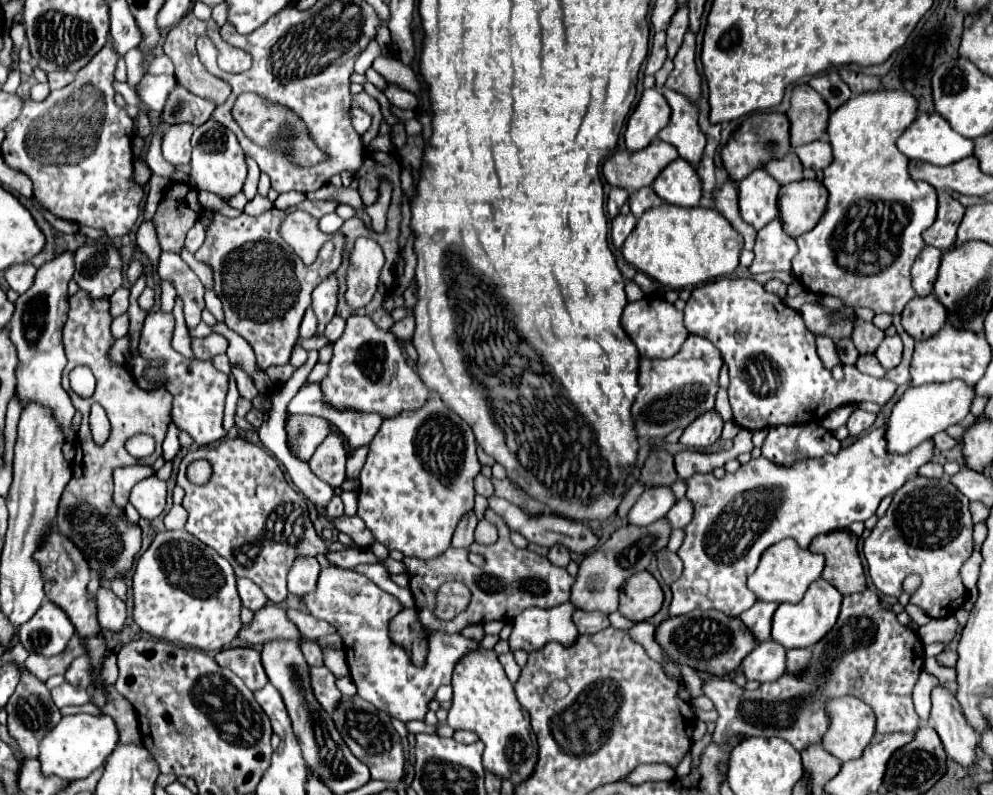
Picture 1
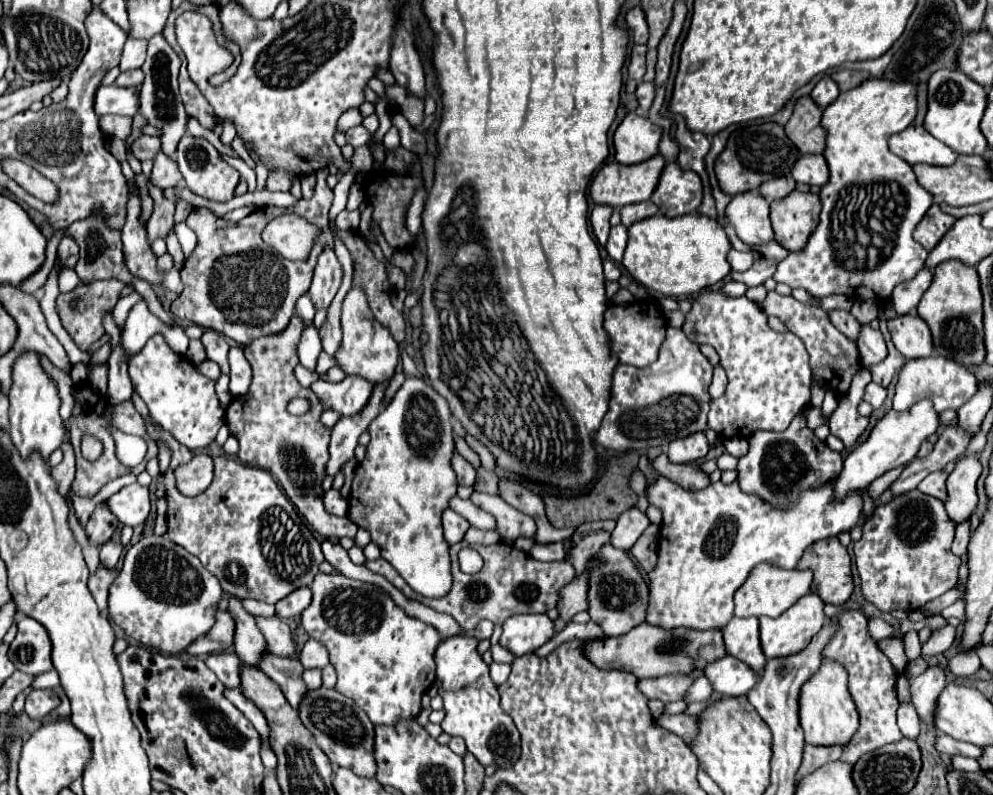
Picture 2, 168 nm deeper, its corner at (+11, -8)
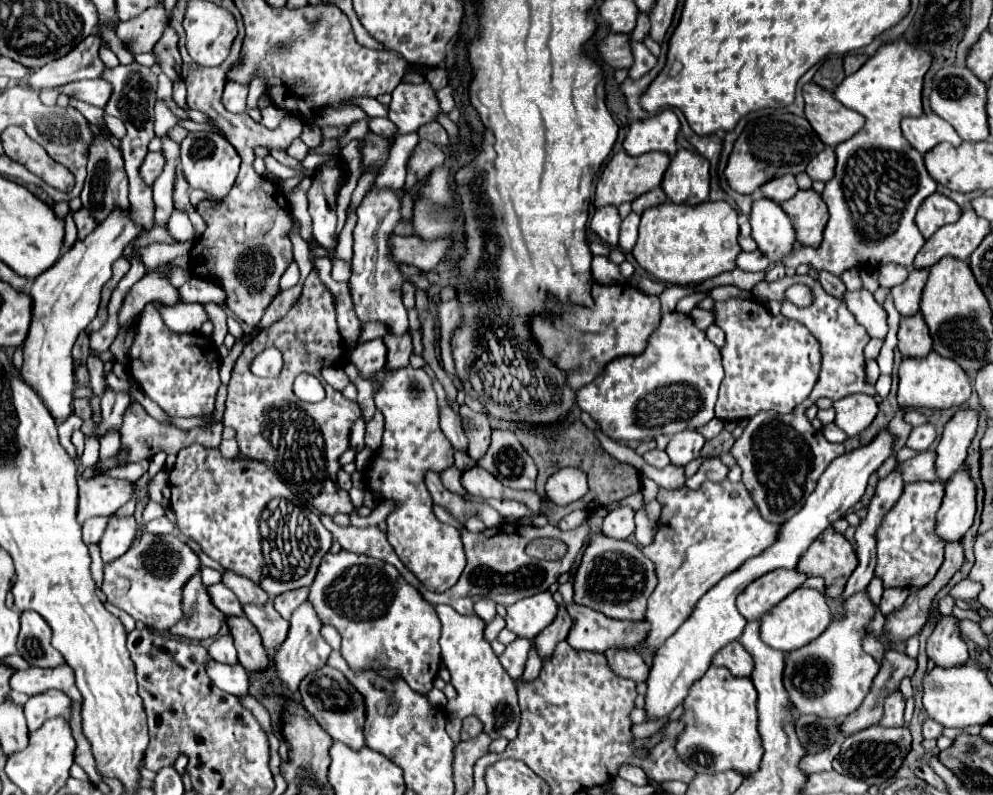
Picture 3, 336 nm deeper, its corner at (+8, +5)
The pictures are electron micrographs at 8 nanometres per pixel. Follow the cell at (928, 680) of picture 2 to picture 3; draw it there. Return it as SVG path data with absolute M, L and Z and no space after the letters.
M954 615L942 617L928 639L928 657L938 667L958 667L968 661L968 645L958 629L960 619Z

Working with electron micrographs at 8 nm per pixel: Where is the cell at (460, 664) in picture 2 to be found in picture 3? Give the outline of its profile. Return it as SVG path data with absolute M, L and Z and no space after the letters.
M436 605L436 613L442 621L442 659L452 675L452 685L458 691L454 701L448 701L446 709L452 717L468 717L476 715L484 723L484 731L492 737L514 739L520 723L520 707L516 695L516 681L508 677L490 643L484 639L486 623L478 615L460 615L450 605Z

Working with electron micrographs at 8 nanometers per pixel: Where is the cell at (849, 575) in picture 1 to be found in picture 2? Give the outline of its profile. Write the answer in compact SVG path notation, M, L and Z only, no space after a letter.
M825 538L809 546L797 564L797 570L805 568L813 572L811 592L821 596L825 604L841 606L851 598L851 558L837 538Z

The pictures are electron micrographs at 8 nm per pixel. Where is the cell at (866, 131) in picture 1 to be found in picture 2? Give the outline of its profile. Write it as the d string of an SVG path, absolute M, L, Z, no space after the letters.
M867 80L861 86L841 92L837 102L823 110L823 128L827 130L825 160L829 164L829 182L821 186L821 222L799 252L791 252L775 272L775 280L791 288L805 288L815 296L845 294L849 298L887 302L899 282L913 278L927 260L927 250L913 240L913 230L931 206L931 194L921 190L911 166L887 148L889 136L903 132L917 116L915 86L909 82Z

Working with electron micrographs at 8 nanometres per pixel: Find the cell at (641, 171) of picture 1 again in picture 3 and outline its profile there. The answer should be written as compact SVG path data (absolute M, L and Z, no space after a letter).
M626 151L616 153L608 161L608 165L604 167L604 173L596 185L594 207L604 207L604 205L620 207L622 203L626 203L626 201L632 203L636 197L660 187L664 171L668 169L668 163L670 163L670 157L666 153L660 153L660 151L650 151L650 153L638 155L638 157L632 157Z

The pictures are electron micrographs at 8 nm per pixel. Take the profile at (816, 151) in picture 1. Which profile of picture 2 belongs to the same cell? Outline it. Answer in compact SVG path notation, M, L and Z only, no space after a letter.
M801 154L797 158L797 166L793 166L791 176L795 178L795 182L805 182L809 186L817 184L823 186L829 180L829 170L827 170L827 162L821 154Z

